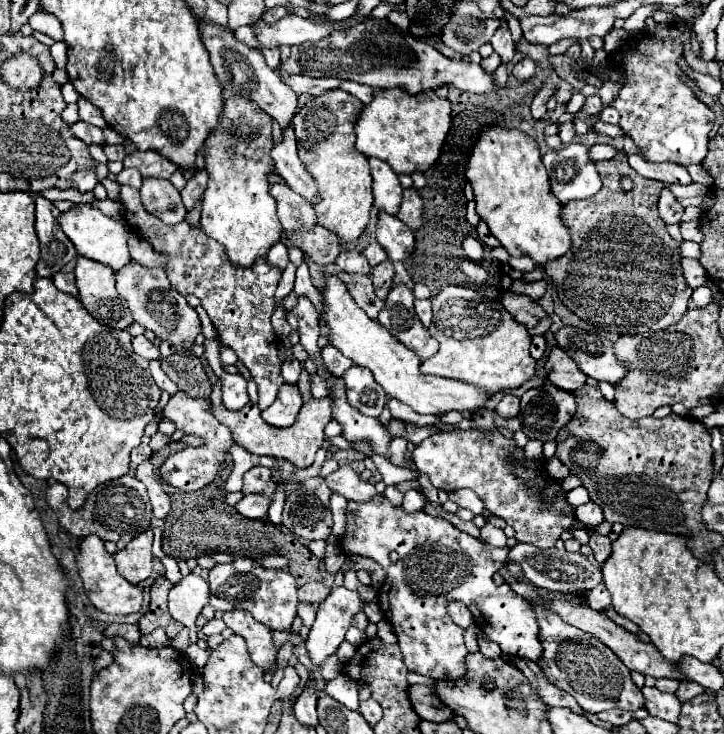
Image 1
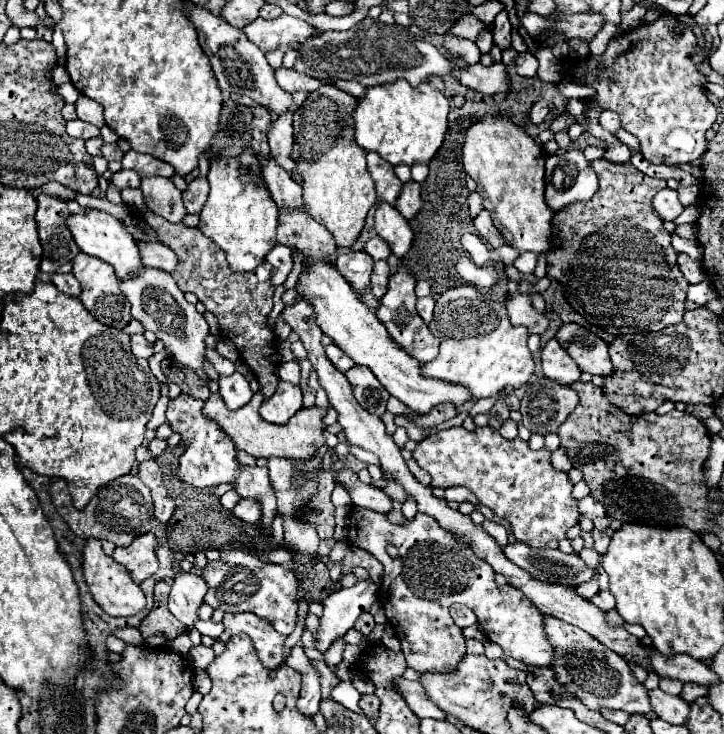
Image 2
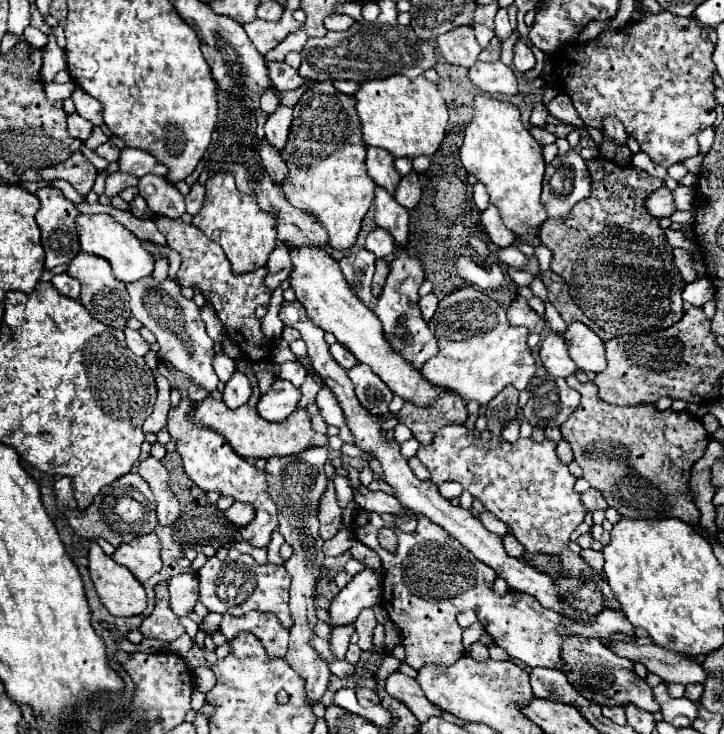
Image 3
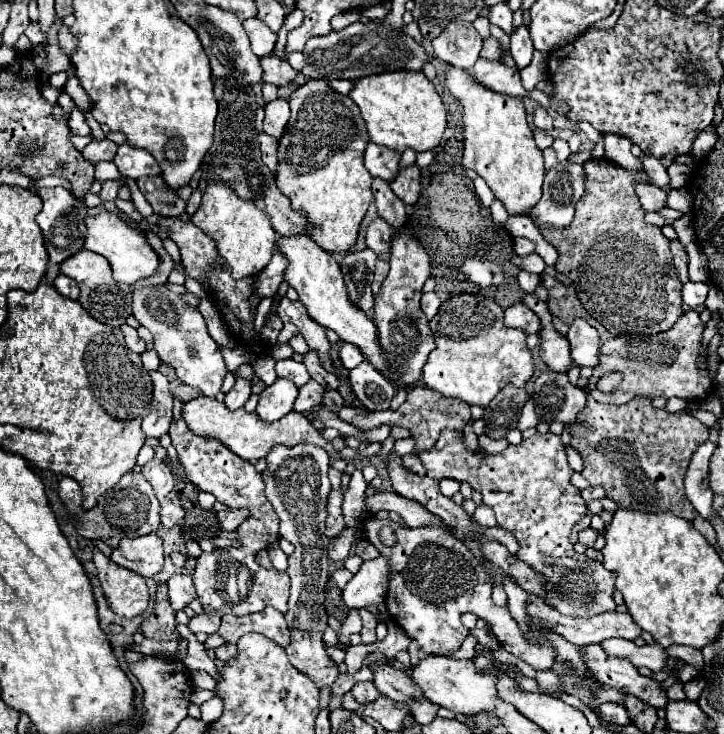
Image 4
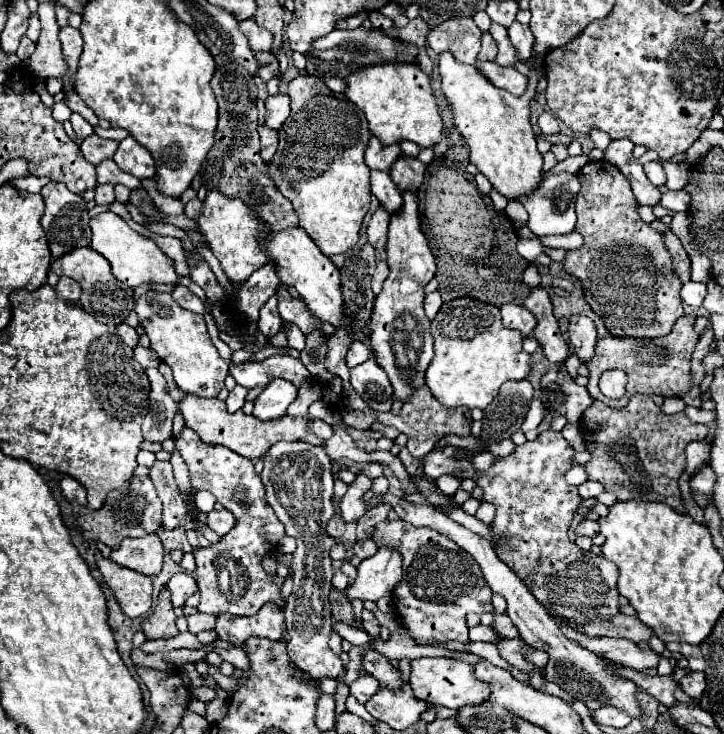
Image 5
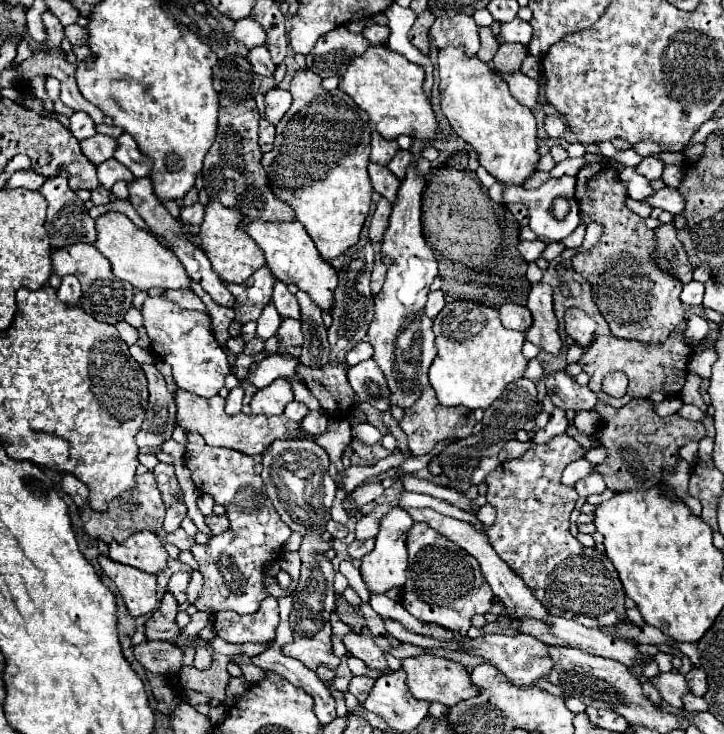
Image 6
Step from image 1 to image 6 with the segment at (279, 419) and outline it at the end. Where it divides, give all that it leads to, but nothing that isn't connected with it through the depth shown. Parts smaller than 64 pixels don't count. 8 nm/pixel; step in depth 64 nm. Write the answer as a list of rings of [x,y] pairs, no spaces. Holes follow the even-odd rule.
[[[276,378],[270,386],[256,390],[256,394],[252,396],[250,408],[252,408],[252,414],[274,416],[274,414],[282,414],[286,404],[292,400],[294,400],[294,394],[292,394],[290,382],[284,378]]]

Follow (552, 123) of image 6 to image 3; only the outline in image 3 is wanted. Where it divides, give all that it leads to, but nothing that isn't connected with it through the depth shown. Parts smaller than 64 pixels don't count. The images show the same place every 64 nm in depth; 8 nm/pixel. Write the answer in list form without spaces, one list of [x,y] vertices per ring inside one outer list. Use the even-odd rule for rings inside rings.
[[[536,104],[534,106],[534,112],[532,112],[532,118],[530,118],[532,126],[540,126],[540,128],[546,128],[548,126],[548,110],[544,104]]]

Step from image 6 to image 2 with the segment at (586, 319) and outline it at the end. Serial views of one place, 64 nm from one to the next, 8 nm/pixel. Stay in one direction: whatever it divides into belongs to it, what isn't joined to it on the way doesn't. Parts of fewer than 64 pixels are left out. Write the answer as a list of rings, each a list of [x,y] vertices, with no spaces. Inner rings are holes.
[[[562,324],[556,338],[560,340],[562,348],[574,358],[578,368],[582,372],[606,376],[612,372],[610,356],[608,356],[608,344],[586,330],[580,324]]]

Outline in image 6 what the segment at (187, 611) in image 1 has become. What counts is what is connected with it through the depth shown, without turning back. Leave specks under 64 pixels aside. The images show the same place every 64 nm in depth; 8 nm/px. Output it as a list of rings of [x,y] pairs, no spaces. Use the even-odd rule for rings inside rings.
[[[176,572],[176,574],[170,576],[168,590],[176,596],[178,604],[184,604],[184,602],[186,602],[186,588],[188,588],[188,582],[190,582],[190,574],[188,574],[188,572]]]

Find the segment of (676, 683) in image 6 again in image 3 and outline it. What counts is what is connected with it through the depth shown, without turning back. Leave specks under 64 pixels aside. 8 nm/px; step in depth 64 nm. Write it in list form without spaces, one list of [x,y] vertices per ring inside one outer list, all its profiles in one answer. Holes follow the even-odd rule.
[[[568,636],[562,642],[562,660],[564,664],[560,666],[562,670],[568,670],[568,680],[592,702],[600,704],[600,706],[624,706],[626,702],[636,704],[642,710],[648,712],[658,712],[660,704],[656,704],[652,688],[648,686],[648,682],[644,678],[640,678],[634,672],[634,664],[626,658],[616,656],[614,652],[610,652],[600,640],[586,640],[586,638],[576,638],[576,636]]]

